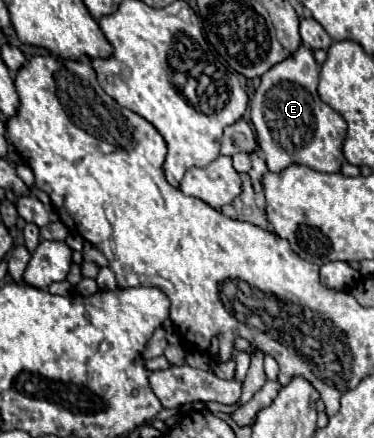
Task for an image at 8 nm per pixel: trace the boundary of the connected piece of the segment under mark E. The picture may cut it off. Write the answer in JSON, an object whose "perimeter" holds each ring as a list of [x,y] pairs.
{"perimeter":[[[301,46],[291,58],[263,74],[249,110],[261,156],[271,172],[281,172],[291,164],[303,164],[317,172],[339,172],[345,160],[343,142],[347,136],[347,122],[319,98],[317,86],[319,64],[307,46]]]}

